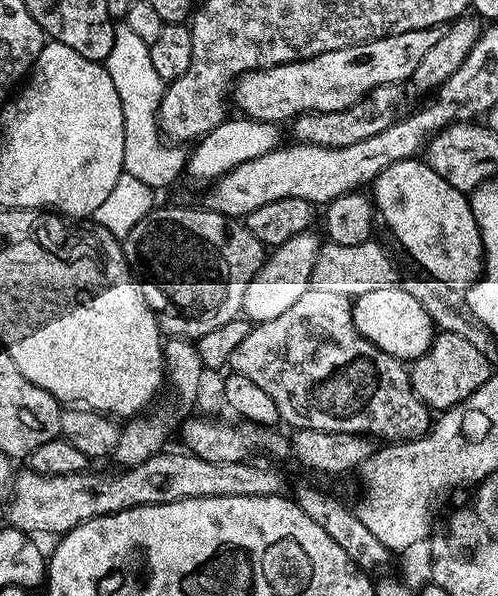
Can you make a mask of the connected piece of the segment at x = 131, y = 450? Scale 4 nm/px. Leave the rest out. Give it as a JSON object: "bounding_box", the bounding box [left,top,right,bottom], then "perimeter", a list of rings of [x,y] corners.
{"bounding_box":[113,335,205,468],"perimeter":[[[176,335],[164,338],[163,369],[166,386],[171,386],[171,392],[167,396],[164,394],[150,409],[122,424],[113,456],[114,462],[119,462],[120,468],[136,467],[141,465],[141,461],[149,461],[149,457],[159,454],[168,446],[167,438],[174,431],[176,434],[183,420],[196,410],[195,402],[199,399],[199,390],[203,387],[203,375],[205,376],[198,346],[192,340],[182,339]]]}

